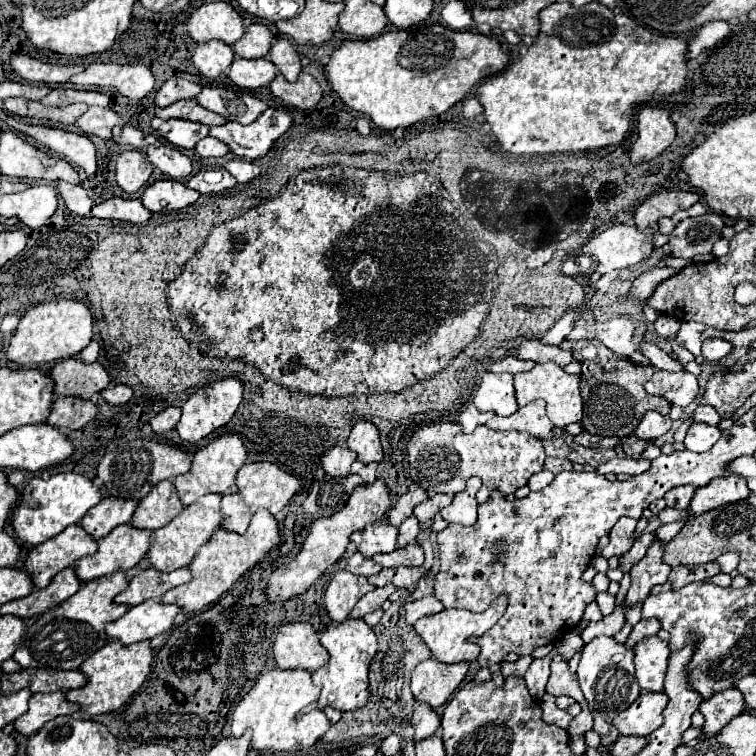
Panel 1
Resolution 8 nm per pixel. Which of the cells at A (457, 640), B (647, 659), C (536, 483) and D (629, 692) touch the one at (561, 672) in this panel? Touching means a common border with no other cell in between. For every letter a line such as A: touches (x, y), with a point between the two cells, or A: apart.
A: apart
B: apart
C: apart
D: touches (580, 688)

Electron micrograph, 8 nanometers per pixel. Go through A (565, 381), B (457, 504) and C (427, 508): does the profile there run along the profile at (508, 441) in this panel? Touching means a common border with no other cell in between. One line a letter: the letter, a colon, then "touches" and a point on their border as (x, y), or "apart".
A: apart
B: touches (477, 491)
C: touches (442, 493)

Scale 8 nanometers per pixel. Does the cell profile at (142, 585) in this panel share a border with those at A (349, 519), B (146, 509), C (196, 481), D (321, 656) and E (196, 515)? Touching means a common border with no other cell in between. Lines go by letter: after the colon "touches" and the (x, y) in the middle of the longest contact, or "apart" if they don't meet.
A: apart
B: apart
C: apart
D: apart
E: touches (169, 571)

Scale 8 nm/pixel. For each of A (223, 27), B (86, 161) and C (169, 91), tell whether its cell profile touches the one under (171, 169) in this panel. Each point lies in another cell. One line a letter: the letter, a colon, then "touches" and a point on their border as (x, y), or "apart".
A: apart
B: apart
C: apart

